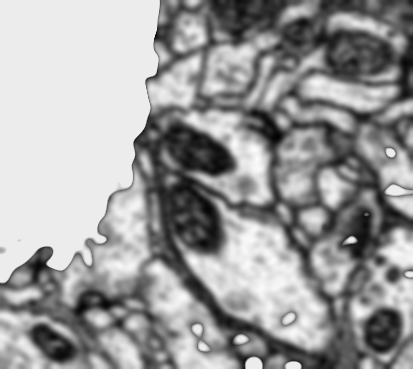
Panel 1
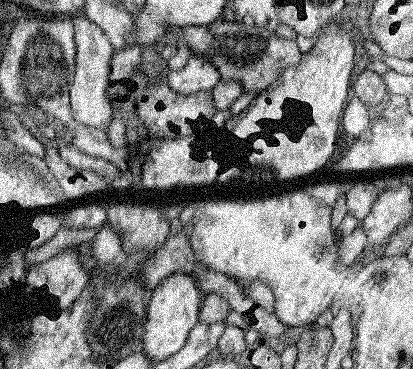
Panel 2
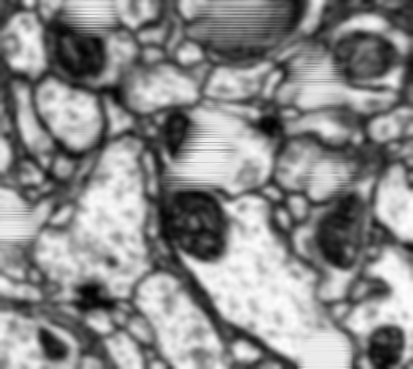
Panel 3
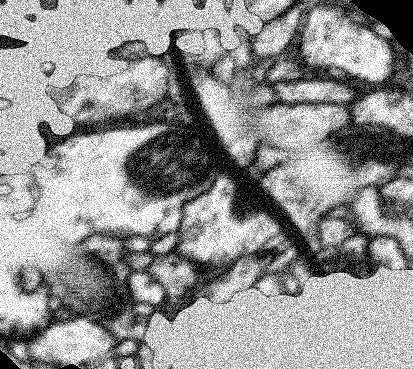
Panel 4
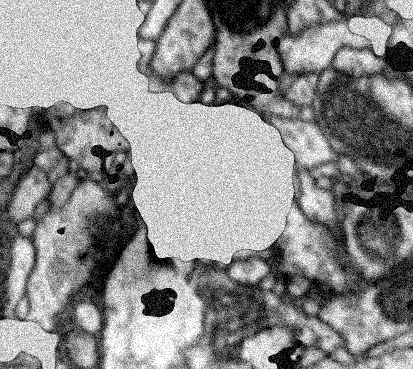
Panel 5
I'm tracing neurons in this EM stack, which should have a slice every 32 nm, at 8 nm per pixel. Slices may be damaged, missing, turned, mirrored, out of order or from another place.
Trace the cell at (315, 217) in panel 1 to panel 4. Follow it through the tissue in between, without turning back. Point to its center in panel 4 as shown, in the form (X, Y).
(137, 261)

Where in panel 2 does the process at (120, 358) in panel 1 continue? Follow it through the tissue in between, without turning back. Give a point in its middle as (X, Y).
(394, 208)

